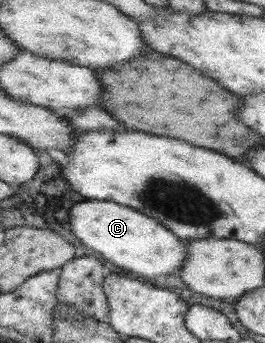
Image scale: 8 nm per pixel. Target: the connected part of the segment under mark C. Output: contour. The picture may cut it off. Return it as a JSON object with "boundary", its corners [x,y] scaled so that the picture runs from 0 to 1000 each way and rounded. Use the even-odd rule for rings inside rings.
{"boundary":[[[366,583],[283,595],[268,612],[264,671],[328,723],[389,741],[396,758],[419,758],[472,787],[600,816],[668,822],[679,787],[709,755],[709,697],[668,688],[562,627],[442,589]]]}

